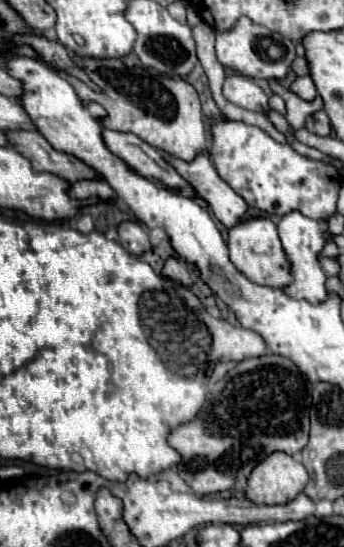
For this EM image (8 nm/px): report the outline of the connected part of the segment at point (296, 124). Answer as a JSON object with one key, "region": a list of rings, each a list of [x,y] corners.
{"region":[[[269,81],[269,83],[271,83],[273,93],[277,93],[277,95],[283,97],[283,101],[285,101],[285,105],[287,105],[287,115],[285,115],[285,119],[287,119],[287,123],[289,123],[293,129],[303,127],[307,115],[323,109],[323,99],[321,99],[319,95],[317,95],[313,101],[305,101],[305,99],[301,99],[299,95],[295,95],[291,89],[281,87],[279,81]]]}

